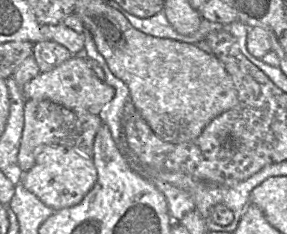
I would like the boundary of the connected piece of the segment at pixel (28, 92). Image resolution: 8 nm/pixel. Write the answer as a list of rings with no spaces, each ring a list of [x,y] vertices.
[[[73,55],[55,69],[40,72],[22,87],[26,100],[46,99],[75,111],[101,115],[115,95],[115,89],[100,80],[87,64],[87,59]]]

